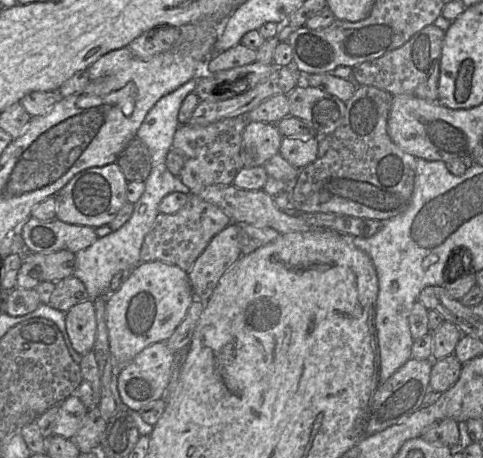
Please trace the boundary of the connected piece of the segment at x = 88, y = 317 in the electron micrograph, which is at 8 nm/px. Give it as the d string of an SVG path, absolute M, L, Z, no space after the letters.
M87 299L65 313L66 330L74 350L85 355L93 350L97 322L93 300Z

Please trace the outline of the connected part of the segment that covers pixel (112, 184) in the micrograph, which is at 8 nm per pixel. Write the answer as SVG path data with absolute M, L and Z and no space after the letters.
M118 163L103 167L93 167L77 173L55 195L57 203L56 219L69 224L98 228L108 225L126 204L126 180Z

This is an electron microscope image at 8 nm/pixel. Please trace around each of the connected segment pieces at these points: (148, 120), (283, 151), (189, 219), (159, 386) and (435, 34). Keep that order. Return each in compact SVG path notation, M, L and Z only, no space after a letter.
M191 78L186 83L160 98L149 110L140 125L136 137L142 140L148 147L152 168L148 178L144 181L145 191L137 201L146 206L149 196L153 191L153 182L159 174L157 164L166 165L166 157L172 148L174 134L179 127L179 109L184 98L191 92L195 92L197 79Z
M318 135L283 137L279 153L292 166L302 169L318 158Z
M189 194L187 203L177 212L157 215L143 241L141 262L161 261L176 265L188 273L211 239L231 222L221 208L203 200L198 194Z
M165 342L143 349L118 375L122 402L138 412L147 403L160 399L170 383L174 353Z
M430 24L415 33L402 46L379 58L360 63L352 68L358 85L375 86L395 95L410 95L424 100L438 101L438 83L445 31Z

